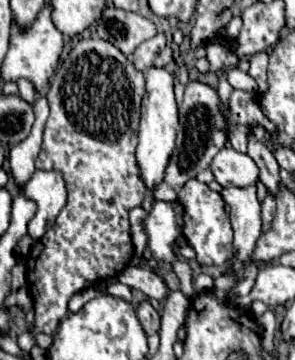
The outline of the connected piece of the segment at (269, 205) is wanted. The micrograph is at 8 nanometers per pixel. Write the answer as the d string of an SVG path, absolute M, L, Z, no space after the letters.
M268 195L262 203L262 233L268 231L268 227L272 225L272 219L274 219L274 211L276 211L276 201L272 195Z

